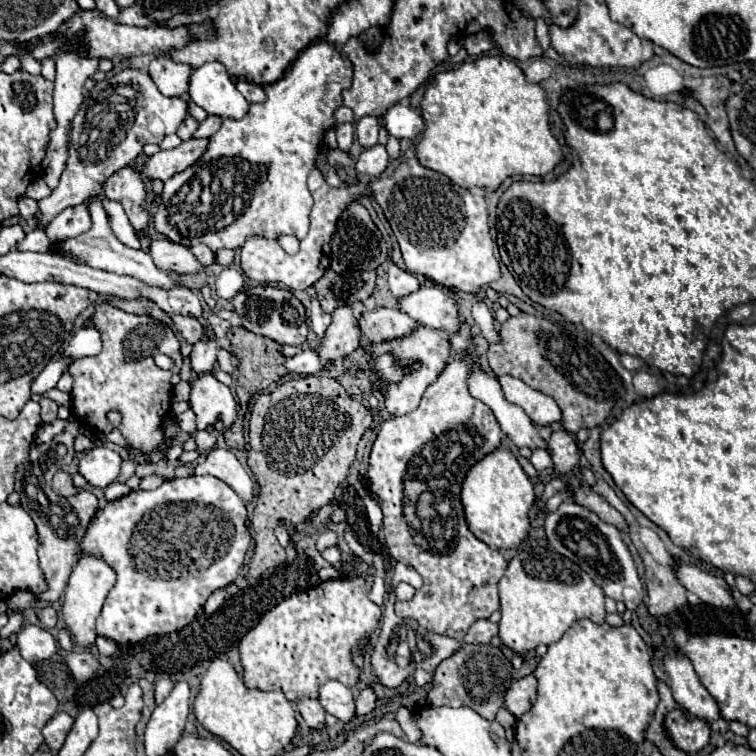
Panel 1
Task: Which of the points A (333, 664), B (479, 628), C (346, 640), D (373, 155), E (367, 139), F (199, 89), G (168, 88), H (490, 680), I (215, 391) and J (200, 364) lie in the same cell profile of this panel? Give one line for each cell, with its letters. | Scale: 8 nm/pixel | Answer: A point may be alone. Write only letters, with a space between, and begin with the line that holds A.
A C
B
D
E
F
G
H
I
J

